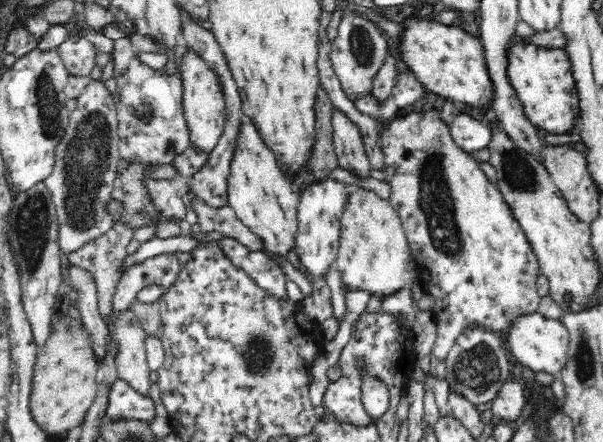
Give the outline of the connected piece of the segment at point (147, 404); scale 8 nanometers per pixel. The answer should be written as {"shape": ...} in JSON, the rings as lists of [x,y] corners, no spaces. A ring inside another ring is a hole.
{"shape":[[[118,378],[108,394],[108,408],[106,408],[106,422],[114,419],[137,418],[151,422],[158,409],[156,401],[150,394],[142,394],[132,388],[125,380]]]}

